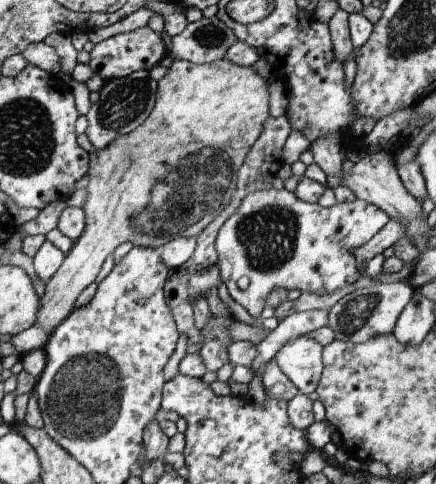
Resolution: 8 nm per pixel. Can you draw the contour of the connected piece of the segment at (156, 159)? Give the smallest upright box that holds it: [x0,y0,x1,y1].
[34,58,270,336]

